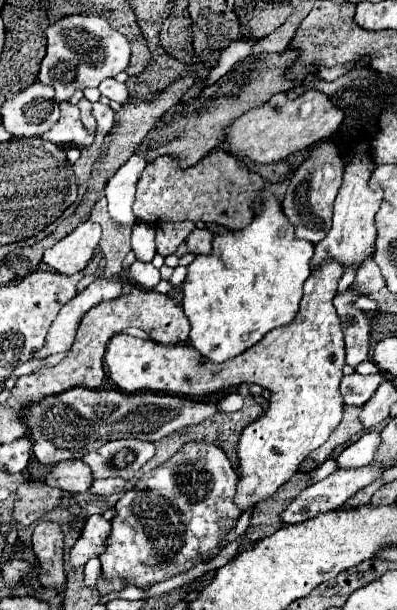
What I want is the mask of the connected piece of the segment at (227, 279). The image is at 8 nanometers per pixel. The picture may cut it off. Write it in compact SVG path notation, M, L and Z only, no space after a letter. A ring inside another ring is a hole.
M263 192L261 210L255 214L253 222L241 230L227 230L215 234L213 252L209 256L195 256L187 266L187 276L183 284L183 310L191 322L189 342L211 362L223 362L239 356L253 344L257 344L275 326L289 324L303 296L303 282L309 278L309 260L313 256L313 244L309 240L299 240L295 236L295 226L287 220L281 210L279 200L271 192Z

